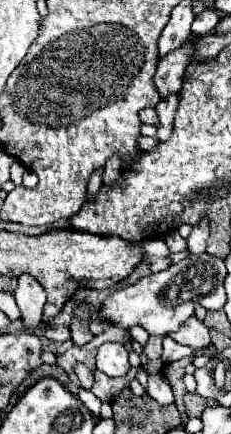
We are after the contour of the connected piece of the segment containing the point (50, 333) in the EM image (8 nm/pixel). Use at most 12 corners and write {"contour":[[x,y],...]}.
{"contour":[[49,326],[45,336],[59,344],[71,340],[67,326]]}

